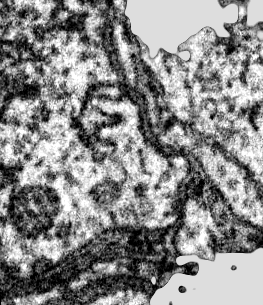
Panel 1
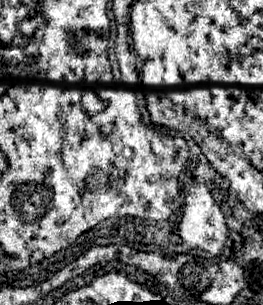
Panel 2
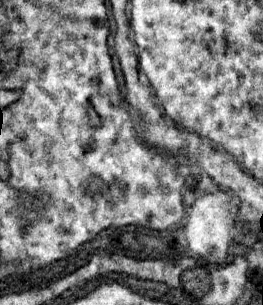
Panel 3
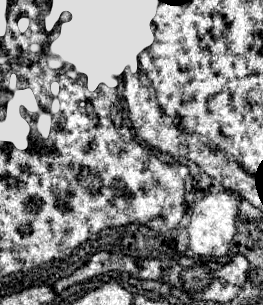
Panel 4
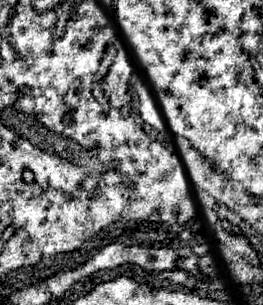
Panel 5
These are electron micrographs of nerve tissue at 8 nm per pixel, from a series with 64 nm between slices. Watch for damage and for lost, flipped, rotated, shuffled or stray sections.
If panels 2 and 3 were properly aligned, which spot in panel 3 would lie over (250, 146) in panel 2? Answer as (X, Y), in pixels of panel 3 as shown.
(252, 160)

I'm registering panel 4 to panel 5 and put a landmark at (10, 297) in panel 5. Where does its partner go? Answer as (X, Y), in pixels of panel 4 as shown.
(4, 301)

